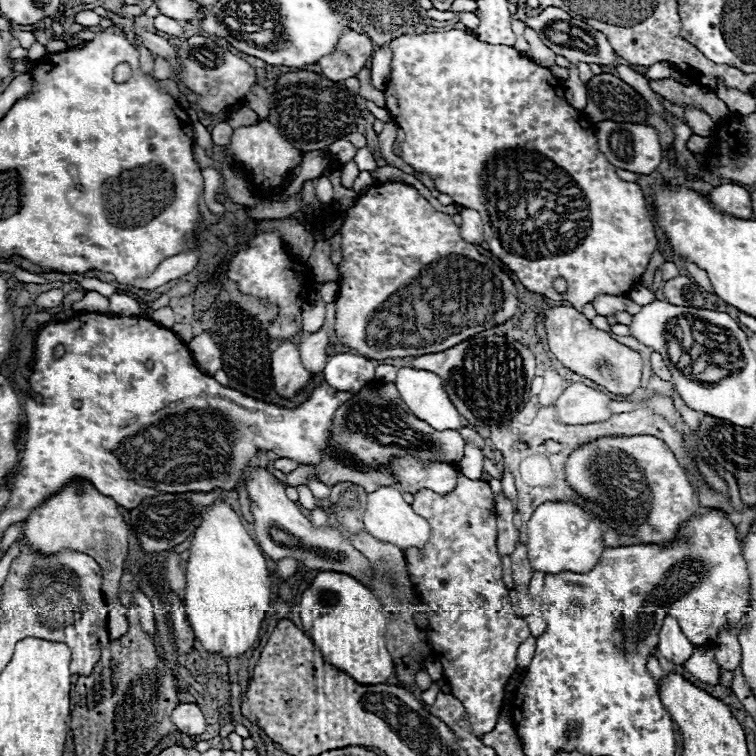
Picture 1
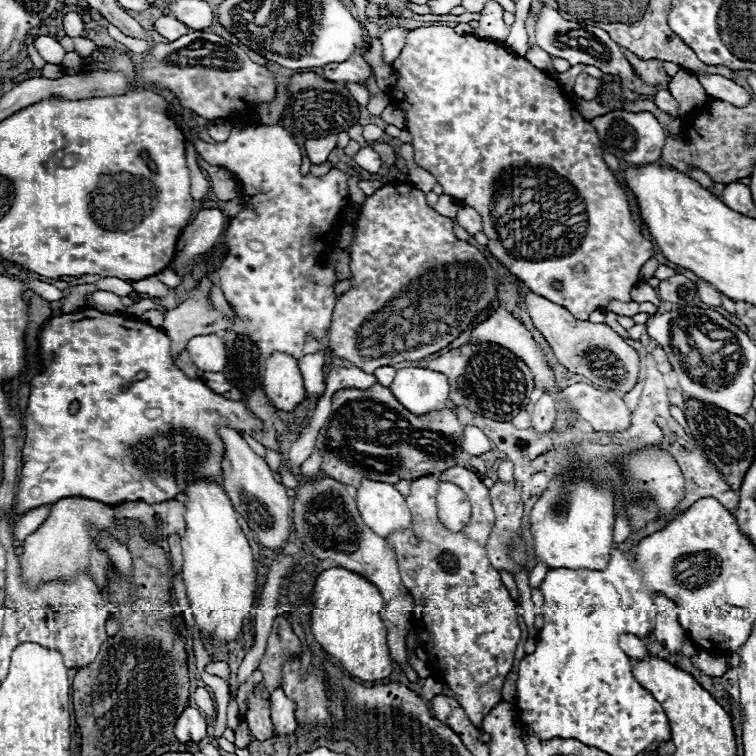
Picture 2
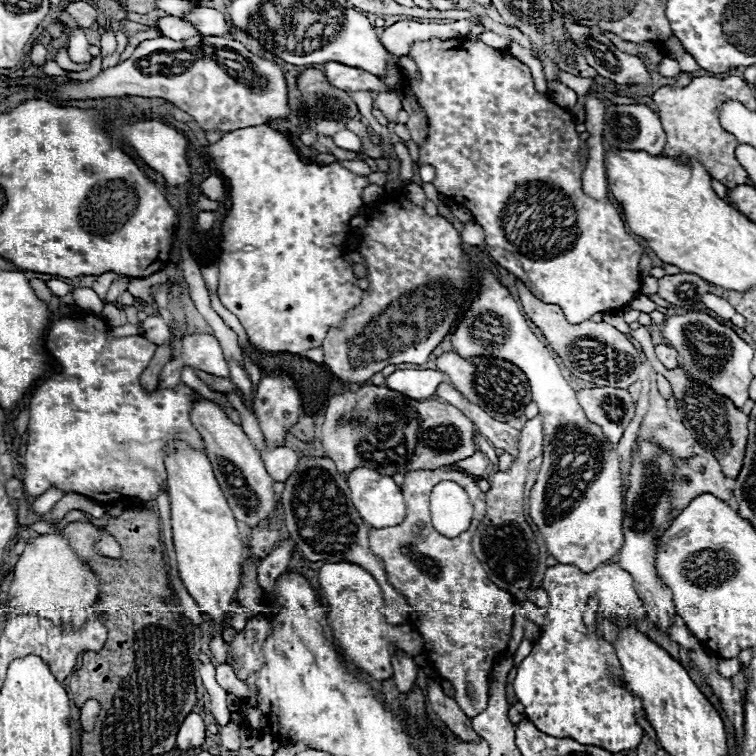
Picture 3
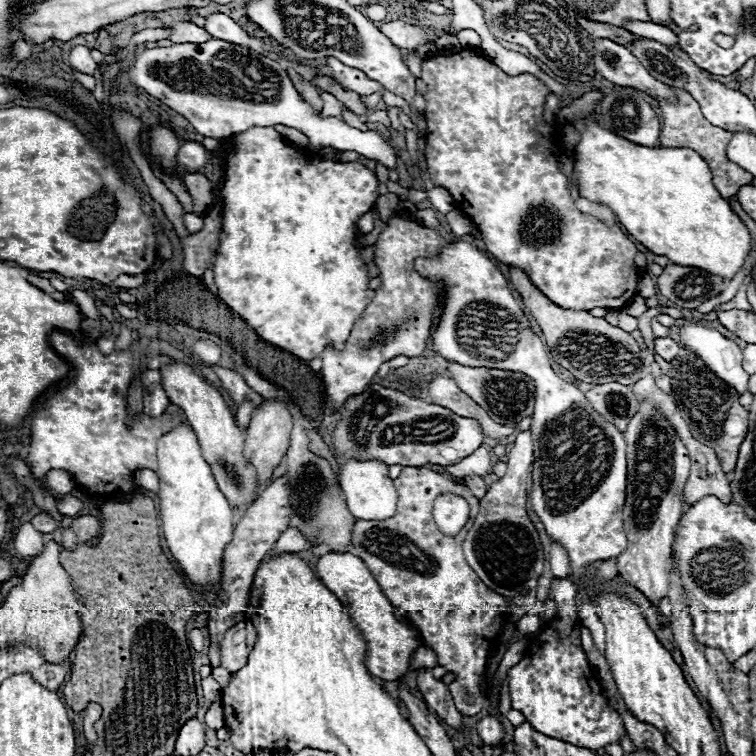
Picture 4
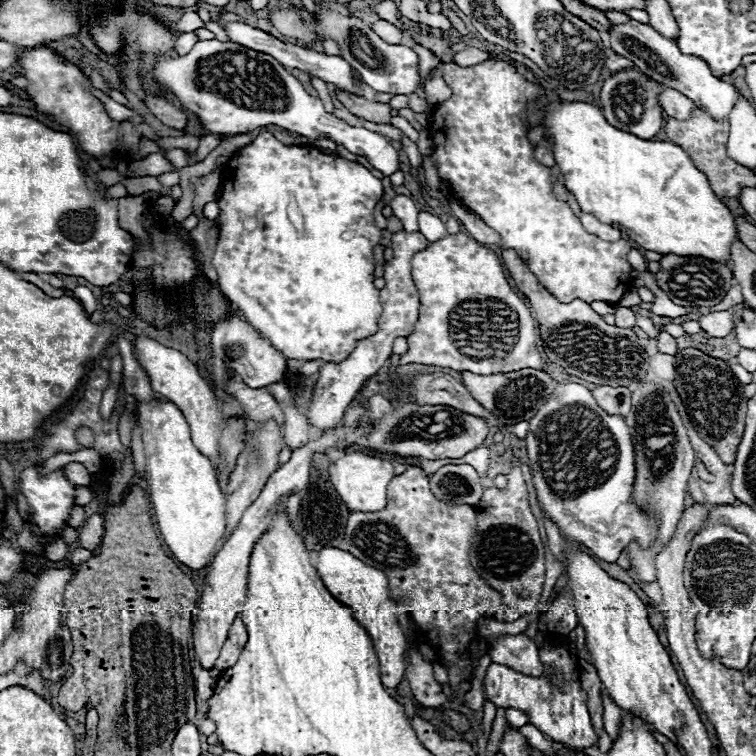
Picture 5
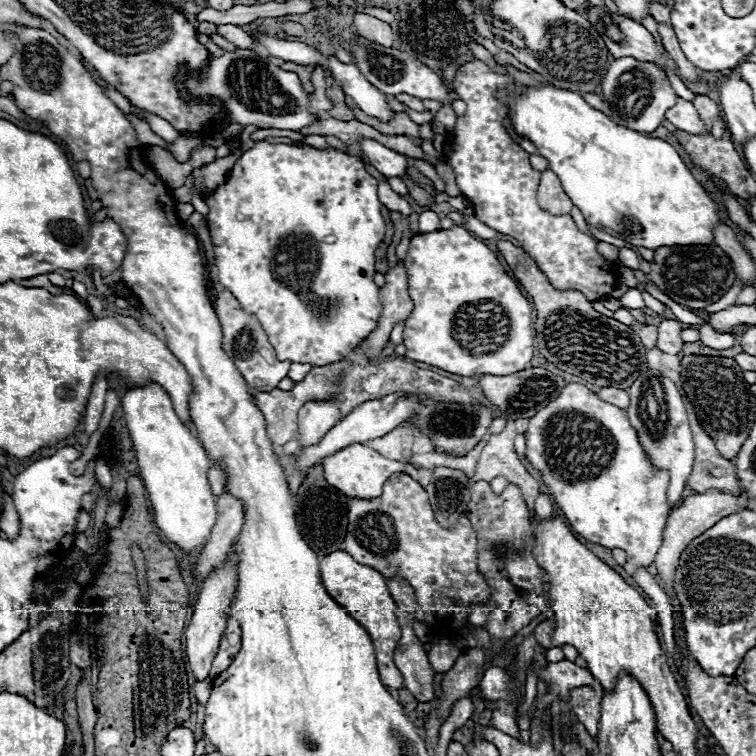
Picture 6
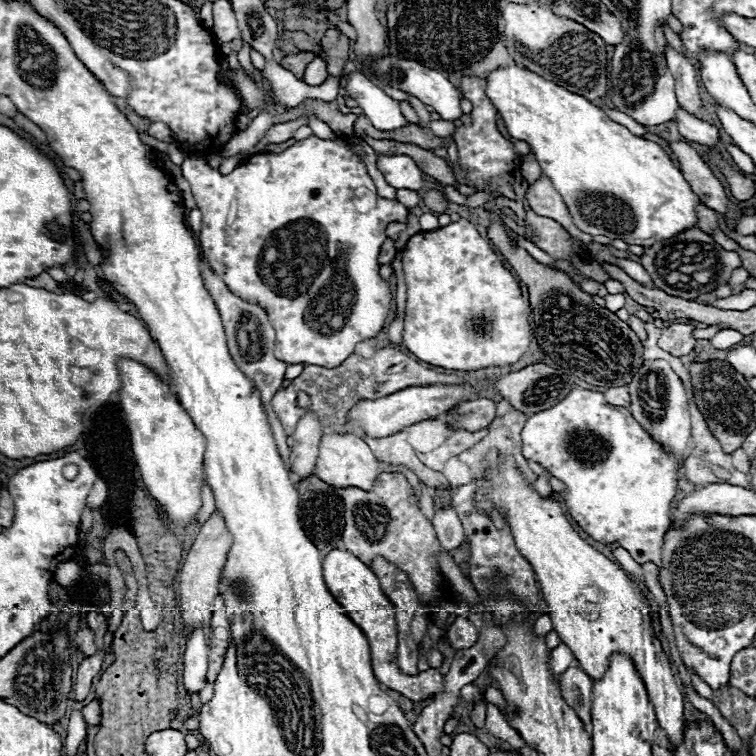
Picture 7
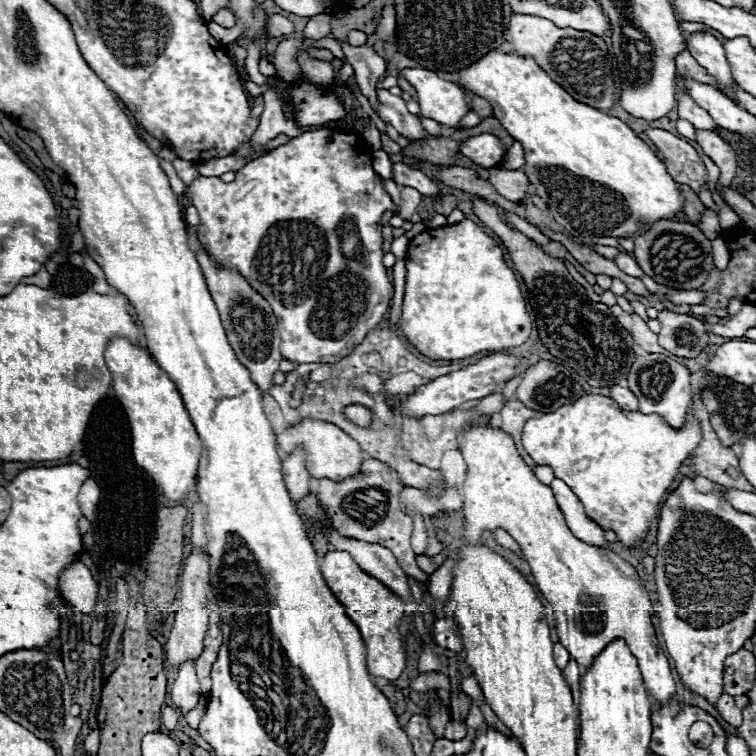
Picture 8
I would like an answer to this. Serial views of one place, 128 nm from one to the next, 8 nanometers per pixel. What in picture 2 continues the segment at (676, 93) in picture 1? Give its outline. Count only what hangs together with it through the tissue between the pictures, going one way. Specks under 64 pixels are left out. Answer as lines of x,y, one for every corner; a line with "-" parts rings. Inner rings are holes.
624,50
624,56
634,66
638,78
642,78
644,84
668,86
670,78
662,72
662,62
660,60
642,60
642,58
636,58
634,54
628,54
628,50

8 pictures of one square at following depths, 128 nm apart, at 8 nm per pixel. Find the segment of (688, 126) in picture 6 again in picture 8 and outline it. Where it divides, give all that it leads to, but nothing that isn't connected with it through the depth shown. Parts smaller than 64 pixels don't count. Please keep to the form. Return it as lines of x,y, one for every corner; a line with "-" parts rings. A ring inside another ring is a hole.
696,130
696,142
700,144
700,148
704,150
704,154
708,154
714,164
720,168
720,188
730,186
736,168
738,168
738,156
732,150
730,144
726,144
714,130
-
723,231
716,239
712,241
712,256
715,266
723,270
729,262
729,250
726,242
728,241
728,233

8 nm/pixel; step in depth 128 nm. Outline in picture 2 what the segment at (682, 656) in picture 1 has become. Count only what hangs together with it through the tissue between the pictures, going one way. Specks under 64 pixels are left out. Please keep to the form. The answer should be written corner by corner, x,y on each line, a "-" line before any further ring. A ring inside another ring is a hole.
654,596
656,604
656,626
654,626
654,636
664,648
672,654
682,650
682,644
686,642
686,630
678,622
678,612
676,606
664,598
664,596

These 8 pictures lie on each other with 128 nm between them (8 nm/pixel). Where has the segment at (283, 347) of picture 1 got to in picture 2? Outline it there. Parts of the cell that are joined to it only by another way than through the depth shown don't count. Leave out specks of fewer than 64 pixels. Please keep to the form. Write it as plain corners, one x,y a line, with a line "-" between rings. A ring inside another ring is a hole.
274,352
266,360
264,370
264,392
266,398
284,412
292,412
306,396
298,360
284,352

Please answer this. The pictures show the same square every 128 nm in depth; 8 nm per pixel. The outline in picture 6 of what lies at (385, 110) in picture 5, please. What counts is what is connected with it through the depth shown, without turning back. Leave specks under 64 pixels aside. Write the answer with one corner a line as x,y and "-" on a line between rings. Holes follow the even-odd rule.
352,108
352,112
354,112
356,120
360,120
360,122
364,122
364,124
370,124
370,126
374,126
376,130
380,130
380,132
384,132
384,134
418,136
418,124
414,124
414,122
408,118
408,114
404,114
404,112
392,114
392,118
390,118
388,122
382,122
382,120
378,120
378,118
372,118
372,116
364,114
360,108

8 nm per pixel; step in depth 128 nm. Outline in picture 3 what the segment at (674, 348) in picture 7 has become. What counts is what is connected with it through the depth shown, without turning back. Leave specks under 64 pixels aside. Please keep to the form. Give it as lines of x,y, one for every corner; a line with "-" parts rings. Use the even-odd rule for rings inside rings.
658,344
656,346
656,356
658,356
658,360
666,366
666,368
676,368
678,366
678,362
676,362
676,350
672,350
670,346
666,346
666,344

